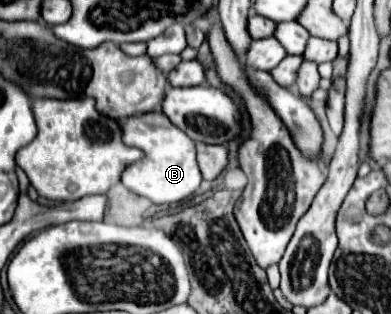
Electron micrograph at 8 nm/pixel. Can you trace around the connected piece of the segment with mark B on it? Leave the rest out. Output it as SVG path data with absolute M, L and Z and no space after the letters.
M152 111L146 115L134 115L126 123L122 123L124 143L130 147L138 147L146 153L142 161L136 161L122 173L122 185L128 187L132 193L150 199L156 205L170 205L182 203L184 199L192 197L200 183L202 173L196 161L196 143L182 133L162 111Z

